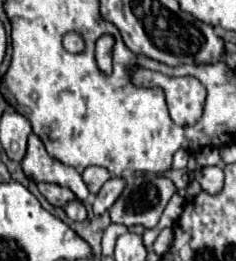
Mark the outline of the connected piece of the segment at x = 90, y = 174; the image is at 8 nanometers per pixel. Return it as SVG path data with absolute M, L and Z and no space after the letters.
M87 167L87 169L81 173L81 177L83 177L87 189L95 195L111 175L109 175L109 171L105 171L103 167Z

